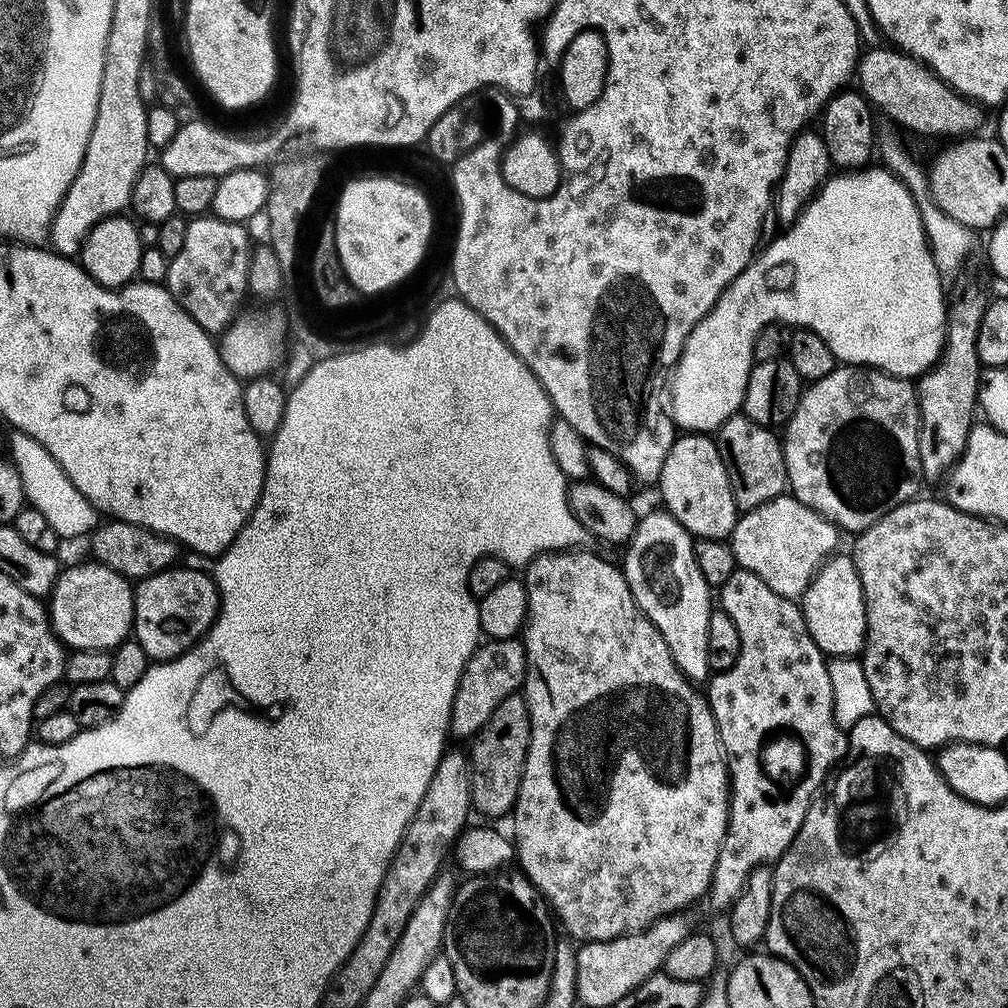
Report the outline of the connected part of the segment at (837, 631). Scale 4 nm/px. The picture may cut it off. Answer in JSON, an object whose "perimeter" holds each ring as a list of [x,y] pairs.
{"perimeter":[[[834,554],[816,572],[810,586],[800,597],[801,612],[812,641],[831,657],[855,657],[864,649],[866,610],[861,579],[851,555]]]}

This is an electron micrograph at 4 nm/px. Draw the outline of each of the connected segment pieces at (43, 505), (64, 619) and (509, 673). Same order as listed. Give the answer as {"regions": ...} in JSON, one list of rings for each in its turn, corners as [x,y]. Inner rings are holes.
{"regions":[[[[13,431],[10,438],[11,462],[19,473],[25,499],[29,505],[42,513],[47,527],[57,536],[74,538],[91,533],[98,524],[98,513],[81,491],[74,486],[72,479],[65,473],[57,460],[36,439],[25,432]]],[[[76,564],[57,575],[52,588],[52,605],[47,605],[52,631],[68,650],[115,650],[133,635],[134,588],[122,574],[104,564]]],[[[519,639],[494,640],[481,643],[473,656],[466,662],[462,670],[462,678],[458,682],[458,690],[454,698],[452,715],[455,723],[464,724],[468,734],[475,734],[490,718],[490,714],[506,697],[521,691],[526,670],[526,654],[523,643]]]]}

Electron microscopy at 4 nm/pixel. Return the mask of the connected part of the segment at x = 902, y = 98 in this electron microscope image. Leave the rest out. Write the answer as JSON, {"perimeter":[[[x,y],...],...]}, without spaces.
{"perimeter":[[[872,46],[861,55],[858,61],[858,80],[860,76],[859,91],[875,107],[880,107],[890,119],[920,136],[952,136],[948,138],[964,138],[969,134],[981,131],[984,124],[985,109],[975,100],[967,100],[959,96],[946,82],[942,82],[925,64],[912,56],[907,56],[891,46]]]}

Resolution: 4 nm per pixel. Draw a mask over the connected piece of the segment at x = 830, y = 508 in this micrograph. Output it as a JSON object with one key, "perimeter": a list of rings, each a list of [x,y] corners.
{"perimeter":[[[844,364],[837,366],[830,374],[826,374],[826,378],[811,381],[805,388],[808,389],[801,394],[800,401],[797,402],[796,409],[793,410],[792,417],[788,420],[788,429],[785,430],[784,434],[782,433],[785,468],[788,476],[787,487],[798,502],[802,502],[807,508],[813,508],[814,511],[820,512],[845,533],[859,534],[865,532],[871,524],[878,522],[878,518],[890,514],[890,510],[894,510],[906,501],[913,499],[919,493],[916,491],[919,490],[920,484],[922,485],[920,455],[918,454],[920,407],[913,381],[903,376],[891,376],[890,373],[882,372],[879,368]]]}

